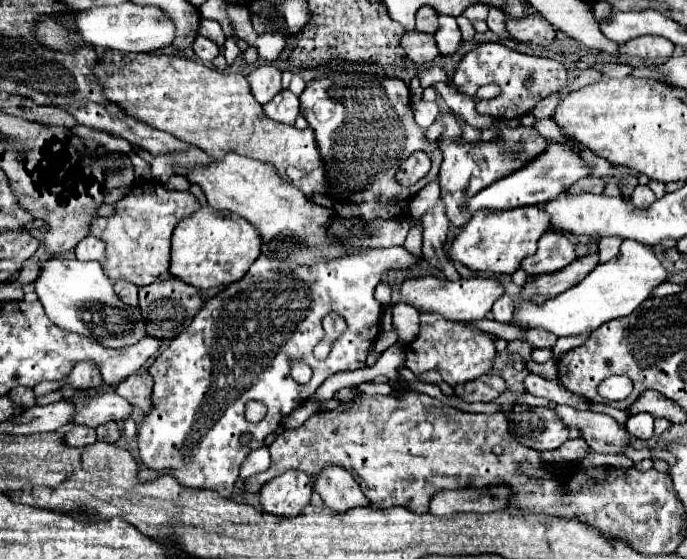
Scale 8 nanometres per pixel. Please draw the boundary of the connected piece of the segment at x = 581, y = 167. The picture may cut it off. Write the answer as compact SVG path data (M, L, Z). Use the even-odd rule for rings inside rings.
M549 144L549 148L541 156L537 156L537 160L533 160L531 164L527 164L525 168L513 172L511 176L505 176L503 180L497 180L497 184L491 184L489 188L477 192L469 200L467 214L473 216L479 210L511 210L511 208L519 208L519 206L543 204L543 202L549 202L555 196L567 192L567 188L573 182L577 182L579 178L583 178L587 174L589 174L587 166L583 164L579 154L571 146Z

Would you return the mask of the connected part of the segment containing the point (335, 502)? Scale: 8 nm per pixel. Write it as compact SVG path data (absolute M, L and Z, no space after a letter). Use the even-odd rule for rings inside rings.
M335 464L325 466L315 476L315 490L319 492L323 502L337 512L345 512L345 510L369 504L353 474Z

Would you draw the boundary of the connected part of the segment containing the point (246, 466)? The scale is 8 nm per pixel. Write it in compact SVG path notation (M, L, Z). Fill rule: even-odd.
M267 446L257 448L257 450L241 464L241 474L239 474L239 476L245 480L245 478L249 478L249 476L253 476L253 474L257 474L257 472L267 470L269 464L271 464L271 458L269 458Z

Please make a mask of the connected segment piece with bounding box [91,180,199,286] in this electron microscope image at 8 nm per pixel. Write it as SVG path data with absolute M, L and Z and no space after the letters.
M137 182L133 190L115 204L117 214L97 218L91 224L93 236L107 236L103 272L111 280L129 280L135 286L145 286L157 280L159 274L169 270L171 260L171 234L177 222L199 210L197 200L189 192L169 192L159 182Z

